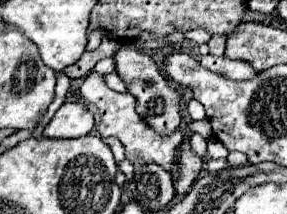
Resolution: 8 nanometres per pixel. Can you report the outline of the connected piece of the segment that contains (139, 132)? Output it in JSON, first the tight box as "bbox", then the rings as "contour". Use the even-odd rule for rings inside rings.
{"bbox":[80,73,184,171],"contour":[[[90,73],[82,87],[80,87],[80,95],[88,101],[88,103],[94,103],[102,115],[102,123],[98,125],[98,131],[102,137],[118,137],[120,143],[124,145],[126,149],[126,159],[134,165],[134,167],[142,167],[150,161],[156,161],[158,165],[162,165],[164,169],[172,171],[176,165],[176,155],[178,153],[178,147],[180,147],[184,140],[184,135],[180,130],[170,133],[170,135],[162,136],[160,133],[154,133],[150,129],[150,125],[146,125],[146,121],[136,113],[136,99],[128,93],[116,93],[112,91],[106,83],[104,83],[104,77],[100,73]]]}

